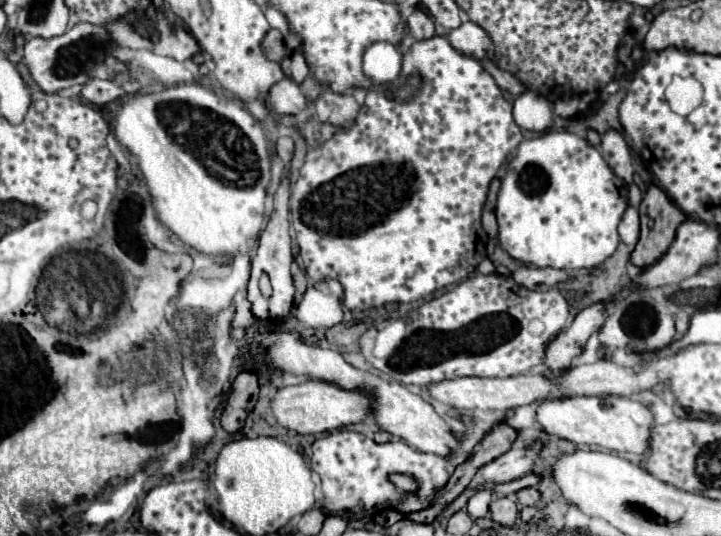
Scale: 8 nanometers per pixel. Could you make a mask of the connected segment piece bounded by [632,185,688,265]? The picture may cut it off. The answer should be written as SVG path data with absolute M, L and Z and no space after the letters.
M650 185L640 203L640 241L632 253L634 265L654 263L674 241L676 229L688 217L658 185Z

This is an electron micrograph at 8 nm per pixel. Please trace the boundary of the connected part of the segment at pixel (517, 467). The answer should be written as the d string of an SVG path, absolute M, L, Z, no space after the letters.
M536 443L530 449L516 447L516 449L506 451L498 459L490 461L488 465L484 465L484 469L482 469L482 483L486 487L490 487L494 483L508 483L508 481L514 481L518 477L524 477L526 473L530 473L540 447L542 445Z

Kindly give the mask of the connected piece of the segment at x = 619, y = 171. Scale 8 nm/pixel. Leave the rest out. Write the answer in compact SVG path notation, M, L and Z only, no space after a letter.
M608 129L602 135L600 151L602 151L602 157L606 159L606 163L612 167L612 171L620 179L624 179L626 183L632 183L634 167L632 167L630 149L628 149L628 143L624 141L624 135L620 131L616 131L616 129Z

